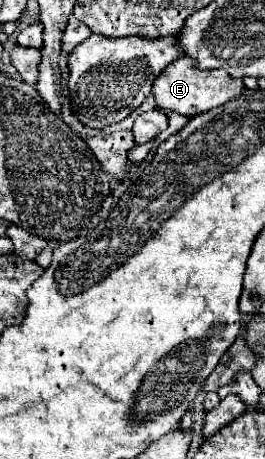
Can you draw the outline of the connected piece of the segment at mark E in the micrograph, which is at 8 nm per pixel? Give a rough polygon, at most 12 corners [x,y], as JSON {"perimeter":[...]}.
{"perimeter":[[177,59],[153,83],[165,111],[193,117],[241,95],[227,71]]}

